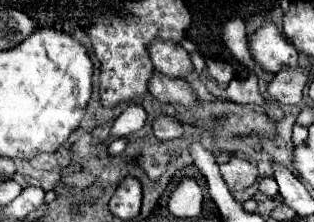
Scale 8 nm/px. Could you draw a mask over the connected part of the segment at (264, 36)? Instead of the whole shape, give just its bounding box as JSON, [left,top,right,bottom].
[248,24,298,72]

